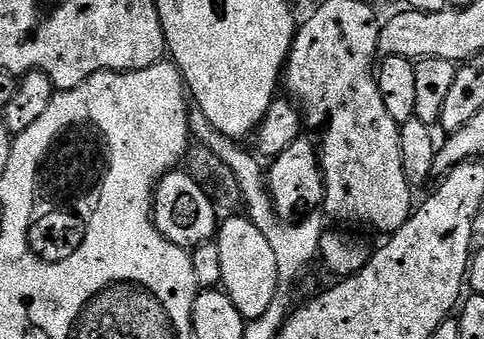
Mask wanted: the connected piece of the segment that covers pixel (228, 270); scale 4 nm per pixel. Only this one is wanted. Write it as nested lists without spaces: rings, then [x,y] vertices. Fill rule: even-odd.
[[[248,216],[229,217],[220,222],[215,238],[219,247],[219,256],[223,263],[223,279],[220,288],[229,296],[231,303],[235,303],[239,315],[245,317],[246,322],[257,321],[267,307],[271,307],[271,299],[275,299],[275,291],[279,284],[279,267],[275,267],[275,255],[271,251],[271,246],[267,244],[267,238],[255,223],[250,221]]]

